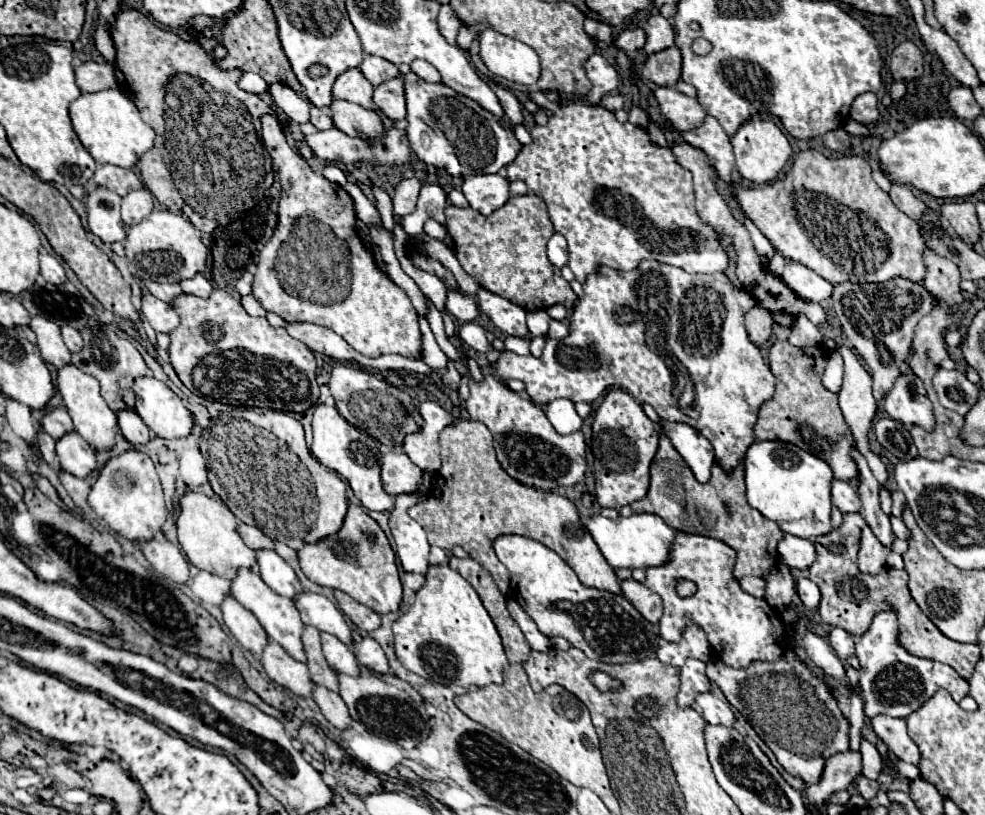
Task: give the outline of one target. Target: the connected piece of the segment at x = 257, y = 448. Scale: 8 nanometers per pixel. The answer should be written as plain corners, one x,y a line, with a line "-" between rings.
232,407
220,417
212,419
204,433
206,449
202,451
208,463
208,481
214,493
228,505
228,509
246,525
258,527
274,541
300,539
316,543
334,535
346,517
346,483
340,475
314,459
306,441
300,421
284,411
258,409
258,407

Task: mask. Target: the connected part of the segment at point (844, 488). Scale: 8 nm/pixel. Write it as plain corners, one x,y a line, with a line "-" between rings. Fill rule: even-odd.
832,481
832,503
842,511
842,513
858,513
862,511
862,503
856,495
856,489
850,487
850,483
844,481

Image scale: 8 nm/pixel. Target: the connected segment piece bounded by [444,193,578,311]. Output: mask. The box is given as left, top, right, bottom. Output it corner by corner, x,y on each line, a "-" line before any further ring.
534,193
516,195
496,209
490,217
480,215
472,207
446,205
444,209
448,231
454,239
454,253
462,269
472,275
480,287
496,293
524,311
548,309
550,305
564,305
568,311
576,303
576,293
570,283
560,275
546,257
546,241
554,233
552,223
546,213
546,203

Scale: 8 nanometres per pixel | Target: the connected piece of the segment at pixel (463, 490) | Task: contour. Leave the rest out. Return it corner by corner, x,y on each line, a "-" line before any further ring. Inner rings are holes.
462,421
458,425
448,425
440,433
440,445
442,467
438,471
436,489
422,505
408,509
408,515
424,527
430,545
442,547
446,551
450,551
454,545
460,545
492,573
500,591
508,595
510,575
506,573
506,567
496,561
492,541
500,535
516,533
540,541
542,545
558,553
574,569
584,587
596,587
616,595
622,593
614,569
606,563
592,535
582,525
574,503
556,493
524,487
516,479
512,479
496,459
492,433
486,429
484,423

